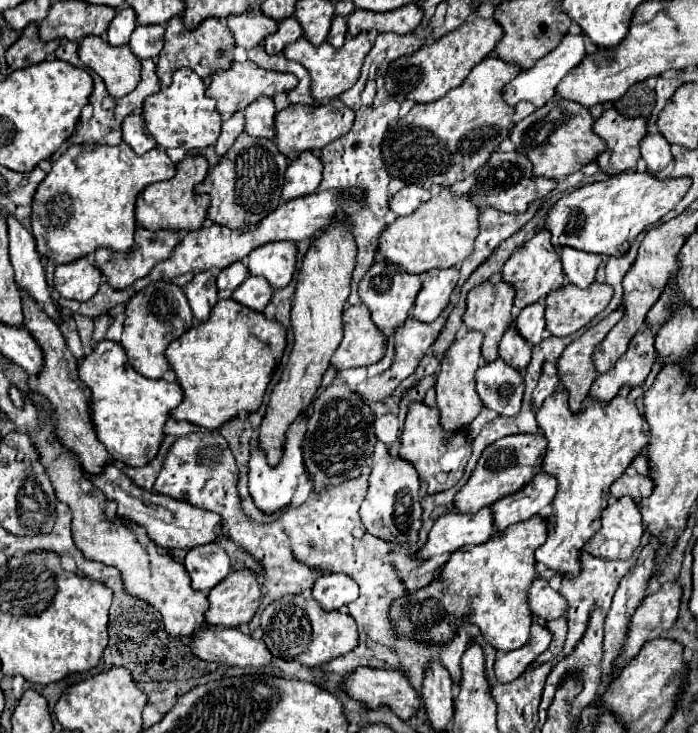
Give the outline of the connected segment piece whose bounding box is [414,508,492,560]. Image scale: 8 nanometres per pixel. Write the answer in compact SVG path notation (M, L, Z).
M482 508L476 514L450 512L438 518L426 544L416 552L416 560L428 560L438 554L450 554L470 544L482 544L492 536L492 512Z

